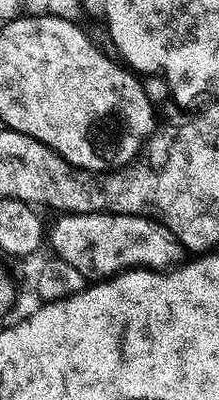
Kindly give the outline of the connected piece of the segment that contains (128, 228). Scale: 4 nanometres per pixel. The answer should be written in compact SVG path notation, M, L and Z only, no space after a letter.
M61 214L58 219L53 231L48 231L48 245L53 245L52 253L56 257L67 260L67 264L83 272L86 280L101 280L130 268L167 270L178 265L187 254L181 241L153 218L140 218L134 214Z

